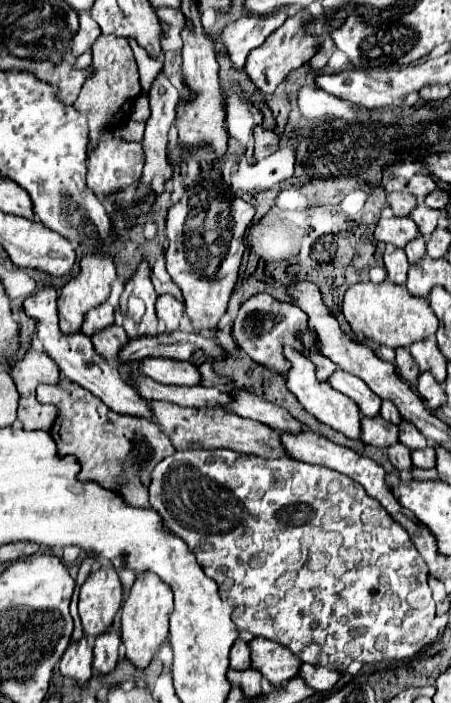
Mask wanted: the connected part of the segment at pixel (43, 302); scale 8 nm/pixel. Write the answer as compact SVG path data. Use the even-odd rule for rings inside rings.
M46 286L40 292L28 296L22 302L22 308L28 314L28 318L34 320L36 338L42 342L46 354L58 364L62 376L70 378L76 384L82 384L86 390L90 390L94 396L98 396L114 412L124 414L124 416L134 416L134 418L146 418L146 420L156 424L156 420L152 420L152 412L148 412L148 402L144 402L138 396L138 392L124 382L124 378L120 374L120 368L116 368L116 364L108 364L102 356L96 354L90 338L84 336L84 332L76 332L76 334L60 332L56 300L58 300L58 290L54 286Z

